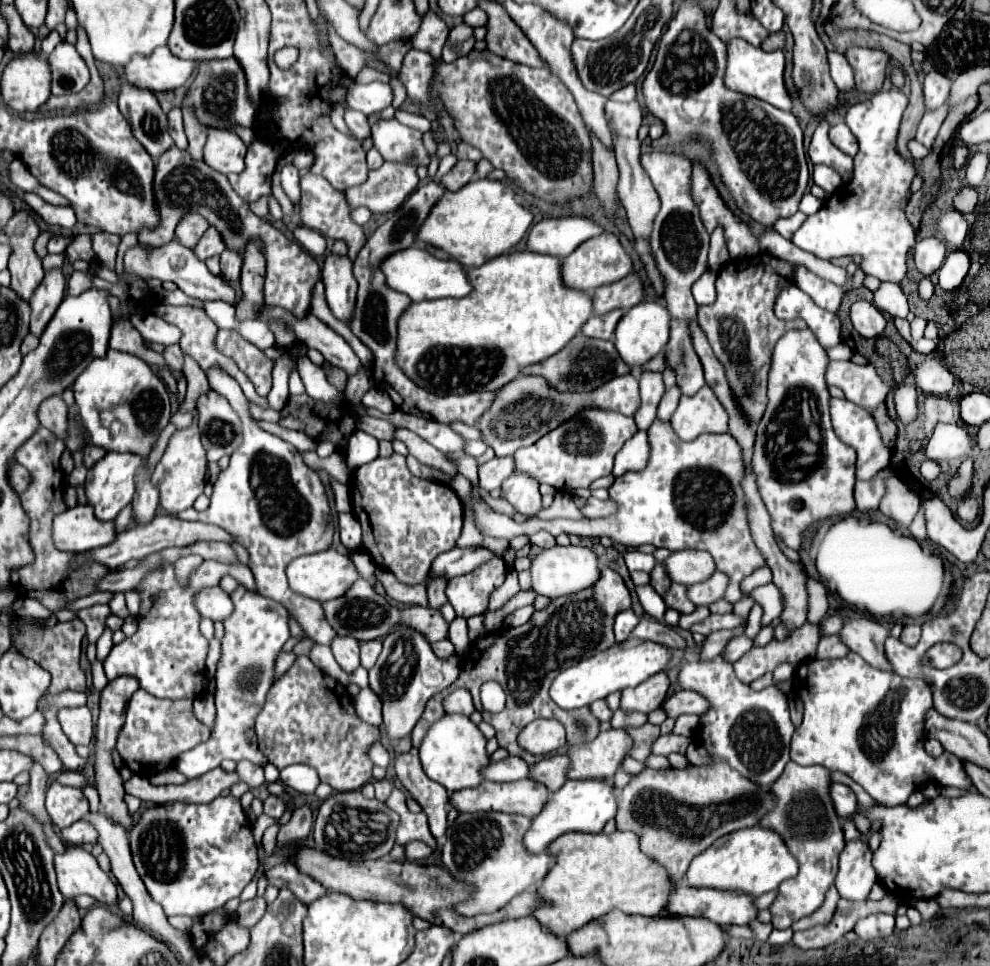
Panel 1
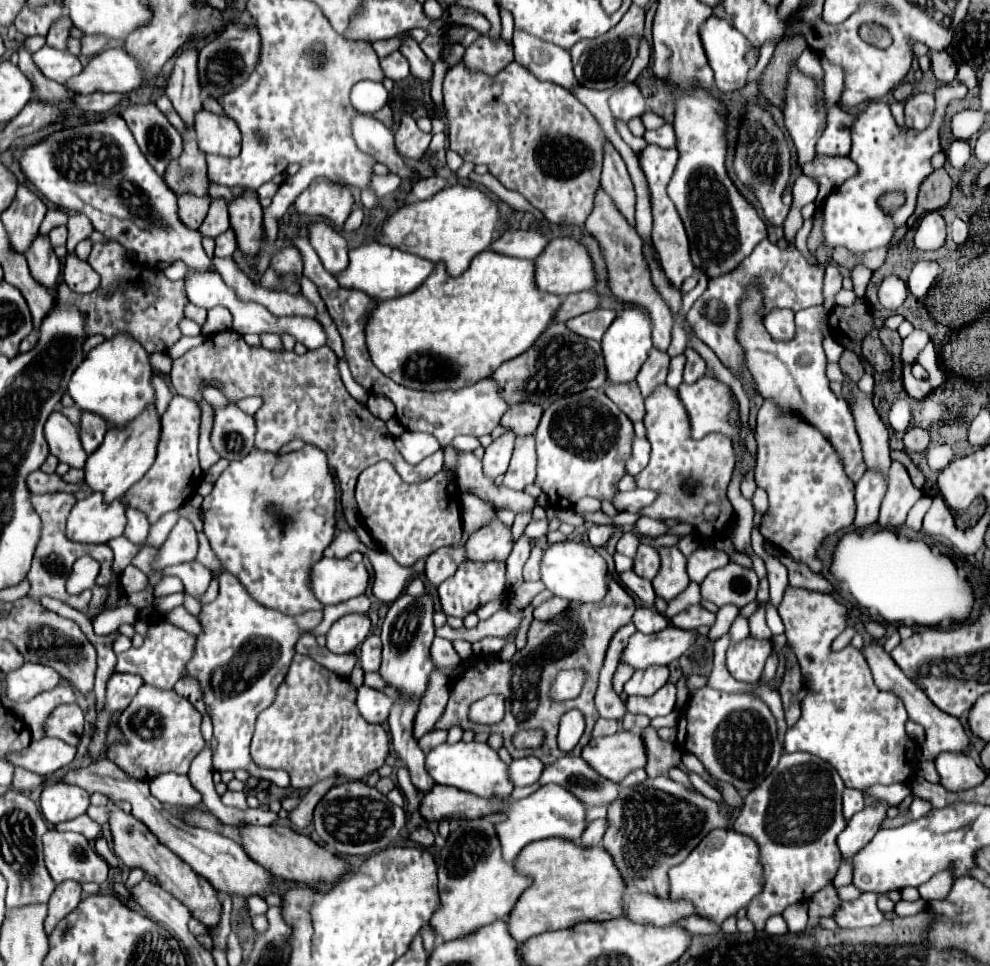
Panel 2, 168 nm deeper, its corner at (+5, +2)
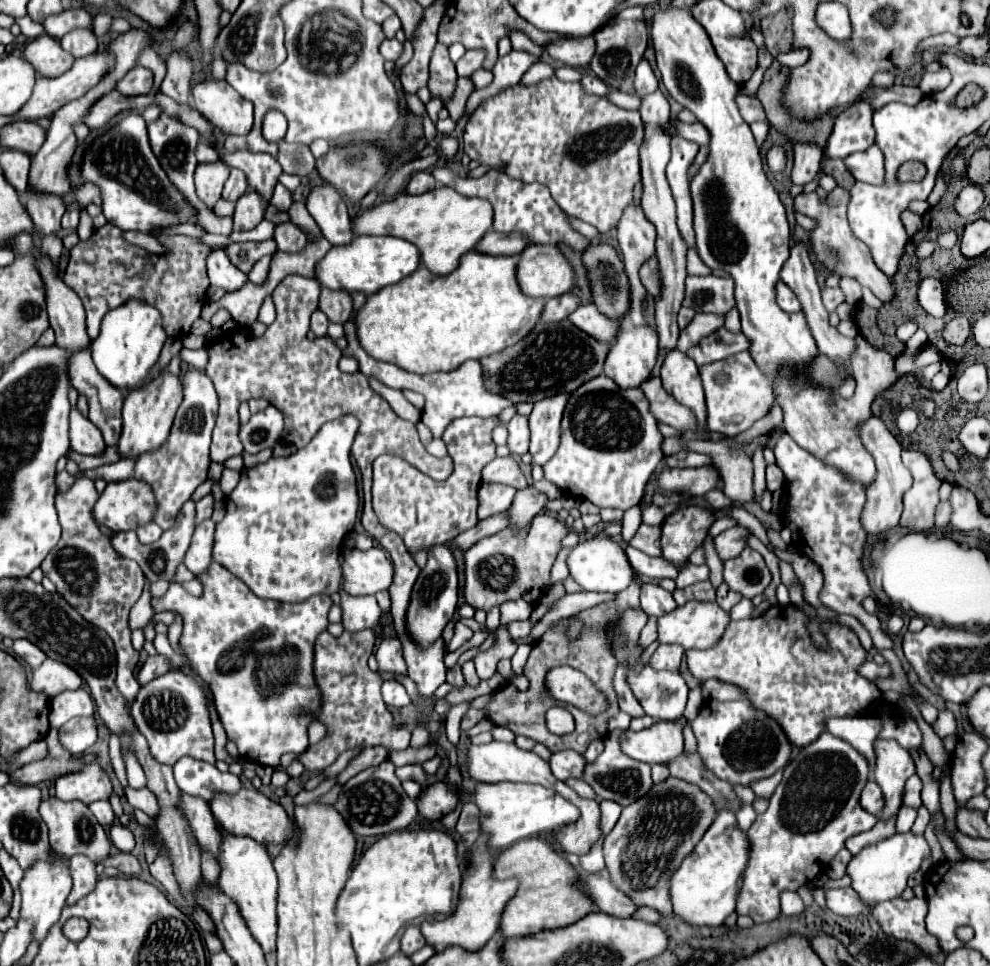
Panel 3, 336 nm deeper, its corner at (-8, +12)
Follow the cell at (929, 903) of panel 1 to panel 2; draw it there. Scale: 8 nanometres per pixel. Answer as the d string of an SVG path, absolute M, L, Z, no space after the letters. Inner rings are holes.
M947 871L945 873L937 873L923 887L919 887L921 899L925 903L931 903L935 899L945 899L949 895L949 891L951 891L951 885L953 885L953 877Z

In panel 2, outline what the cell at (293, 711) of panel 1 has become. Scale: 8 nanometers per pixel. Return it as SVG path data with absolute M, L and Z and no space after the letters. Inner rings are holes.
M297 653L273 705L257 717L251 743L253 761L259 767L285 769L291 775L293 789L309 789L329 777L365 779L385 763L389 737L381 725L371 725L361 717L355 697L357 691L349 681L321 667L309 655Z

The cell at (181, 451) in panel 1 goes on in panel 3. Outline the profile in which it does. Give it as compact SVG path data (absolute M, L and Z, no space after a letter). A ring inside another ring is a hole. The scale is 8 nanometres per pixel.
M196 369L186 371L182 375L182 381L184 381L184 401L176 413L166 443L162 443L158 451L150 451L150 455L140 455L136 459L136 473L134 473L136 479L146 481L152 487L158 501L158 511L154 515L154 521L164 531L174 525L180 507L190 499L196 487L208 477L208 467L210 467L208 447L210 447L210 435L218 413L218 395L214 391L214 383L210 383L204 371L196 371Z

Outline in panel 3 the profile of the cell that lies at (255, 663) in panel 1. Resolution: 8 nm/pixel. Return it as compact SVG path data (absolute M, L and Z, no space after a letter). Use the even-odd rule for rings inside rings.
M212 563L206 569L206 573L196 577L196 579L204 587L204 593L200 597L188 595L180 583L171 583L168 593L162 599L152 599L152 607L154 607L154 611L168 609L168 611L182 613L182 617L184 617L184 631L182 631L182 637L180 637L178 645L184 651L184 655L192 661L194 671L202 677L202 681L206 681L210 685L212 695L214 695L214 707L216 707L216 713L220 717L220 723L222 723L228 739L232 739L236 743L240 755L244 759L258 761L260 765L278 767L280 765L280 757L284 753L300 755L300 753L306 751L306 747L308 747L308 725L316 719L318 707L322 705L322 695L318 695L318 685L314 683L314 641L316 641L318 633L322 633L328 627L328 609L330 609L332 601L330 601L328 595L314 595L314 599L306 599L306 603L278 603L278 601L272 601L272 599L258 599L236 575L226 571L220 563Z

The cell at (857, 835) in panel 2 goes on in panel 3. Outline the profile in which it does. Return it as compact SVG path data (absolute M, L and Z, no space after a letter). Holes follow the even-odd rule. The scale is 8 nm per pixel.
M876 739L874 741L876 767L874 781L880 785L886 807L880 817L892 817L902 807L902 789L910 775L916 773L914 761L904 747L894 743L894 739Z

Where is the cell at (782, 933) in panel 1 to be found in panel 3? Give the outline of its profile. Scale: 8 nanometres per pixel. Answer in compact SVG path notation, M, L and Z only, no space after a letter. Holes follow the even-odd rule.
M782 891L780 901L782 901L782 915L798 915L804 911L802 897L796 891Z

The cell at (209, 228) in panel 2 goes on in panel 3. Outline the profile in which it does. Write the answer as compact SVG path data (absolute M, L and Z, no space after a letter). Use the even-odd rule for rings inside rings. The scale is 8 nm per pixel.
M232 169L230 177L228 177L226 185L224 185L224 193L222 195L228 201L238 201L246 193L246 189L248 189L246 175L242 175L242 171L238 171L238 169Z

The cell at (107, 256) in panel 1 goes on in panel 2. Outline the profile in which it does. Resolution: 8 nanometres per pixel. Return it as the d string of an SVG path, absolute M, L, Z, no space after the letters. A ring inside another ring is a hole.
M117 241L93 243L89 265L101 275L101 285L97 291L87 295L77 295L71 291L64 281L57 285L57 301L73 303L87 315L87 331L89 335L101 333L107 339L127 333L133 335L148 353L167 351L179 337L179 319L183 319L183 307L187 305L183 281L169 281L157 269L145 267L129 267L125 261L123 247Z

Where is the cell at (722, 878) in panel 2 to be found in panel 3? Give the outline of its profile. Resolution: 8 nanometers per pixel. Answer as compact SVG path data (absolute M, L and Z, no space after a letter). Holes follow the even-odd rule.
M720 811L696 849L682 861L680 869L670 879L670 901L674 917L692 927L716 927L736 909L736 881L744 873L748 863L748 835L736 825L736 817L728 811Z

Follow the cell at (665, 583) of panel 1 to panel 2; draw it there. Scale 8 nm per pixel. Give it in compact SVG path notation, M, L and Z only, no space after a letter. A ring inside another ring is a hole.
M641 543L641 545L639 545L639 553L637 553L637 557L635 557L635 569L633 569L633 571L635 571L639 577L645 577L645 579L653 581L655 573L659 571L659 567L661 567L661 557L659 557L659 553L657 553L653 547Z

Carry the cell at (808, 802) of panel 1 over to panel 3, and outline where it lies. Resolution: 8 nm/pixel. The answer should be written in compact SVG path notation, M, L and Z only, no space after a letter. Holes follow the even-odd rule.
M824 731L814 743L800 749L790 765L784 769L782 783L770 797L768 811L758 815L754 825L748 829L750 833L750 859L744 871L744 887L736 903L738 915L750 915L754 923L768 923L778 917L780 913L780 891L792 889L810 883L814 877L822 875L828 869L832 857L844 849L848 837L854 837L862 831L870 831L878 817L870 815L860 807L860 793L868 781L870 763L868 759L858 753L848 741L834 737L832 733Z

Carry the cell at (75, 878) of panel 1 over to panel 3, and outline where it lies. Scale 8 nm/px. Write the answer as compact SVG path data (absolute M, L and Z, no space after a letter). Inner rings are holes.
M48 797L46 801L40 803L40 815L42 815L44 823L48 825L50 845L54 847L54 851L58 855L72 857L76 853L82 853L82 855L90 857L94 863L98 863L98 859L104 859L110 853L112 843L110 843L104 827L94 819L88 805L78 803L78 801L62 801L58 797Z

